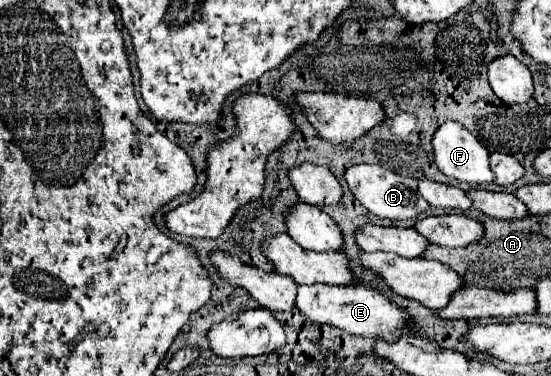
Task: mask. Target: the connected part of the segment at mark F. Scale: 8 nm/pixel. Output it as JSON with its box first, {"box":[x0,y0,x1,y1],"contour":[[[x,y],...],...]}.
{"box":[432,122,494,184],"contour":[[[444,122],[432,138],[434,162],[442,174],[466,184],[490,184],[494,174],[488,164],[488,150],[458,122]]]}

